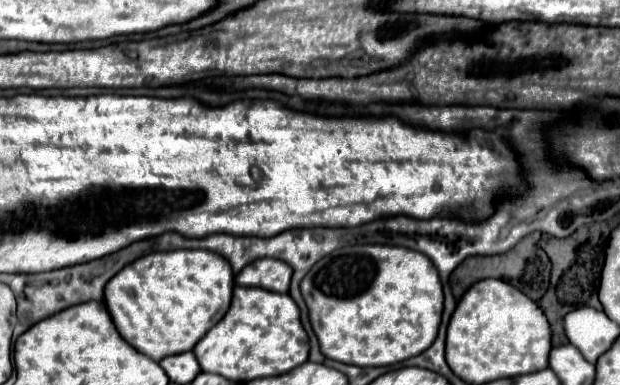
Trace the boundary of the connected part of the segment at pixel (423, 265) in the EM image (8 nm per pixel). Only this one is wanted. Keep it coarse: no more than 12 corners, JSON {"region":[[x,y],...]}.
{"region":[[345,246],[301,292],[321,352],[391,366],[437,338],[443,286],[403,246]]}

